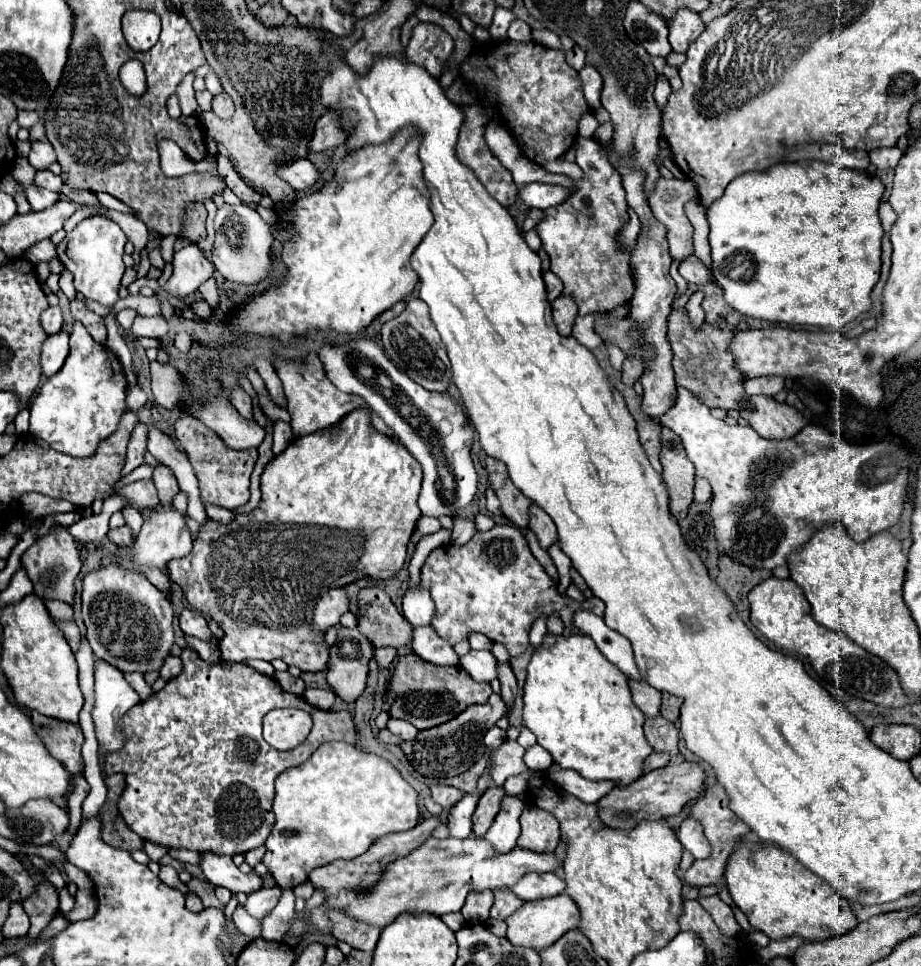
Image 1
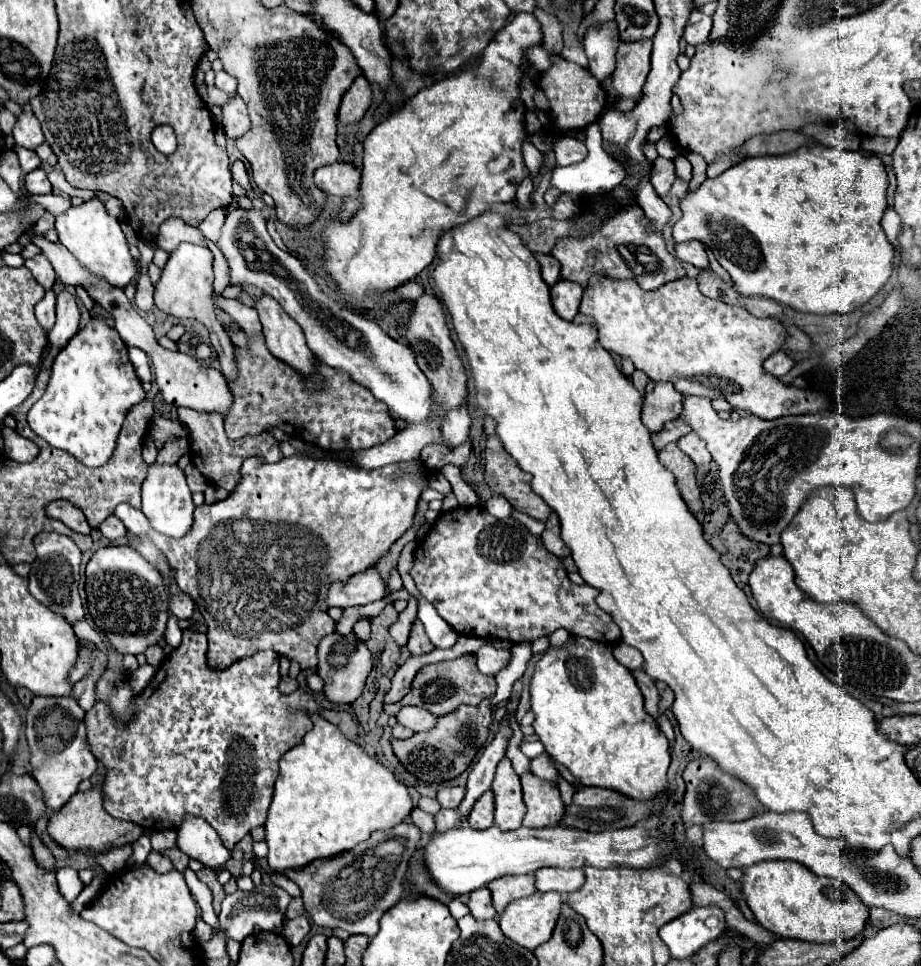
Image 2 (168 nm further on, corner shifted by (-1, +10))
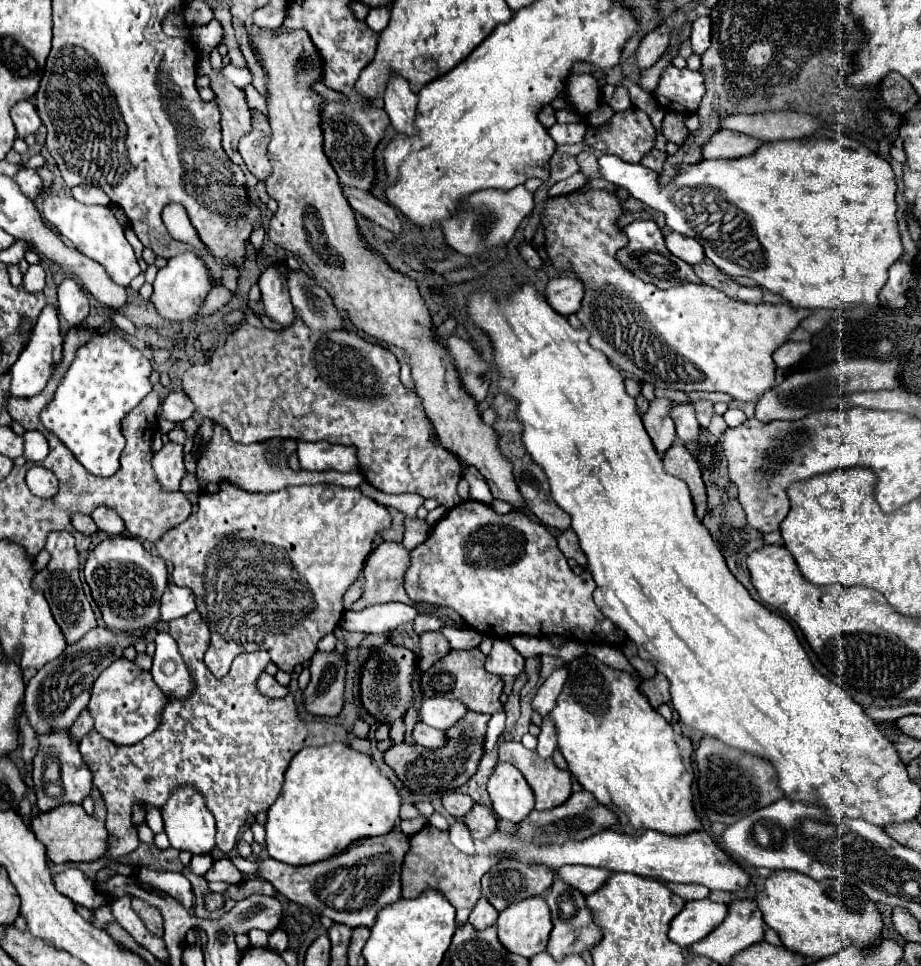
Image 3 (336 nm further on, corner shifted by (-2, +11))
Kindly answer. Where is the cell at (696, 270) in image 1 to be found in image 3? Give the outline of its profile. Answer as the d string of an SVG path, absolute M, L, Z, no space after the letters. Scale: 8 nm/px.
M669 232L669 234L665 236L665 246L667 246L667 250L669 250L673 256L685 260L685 262L691 264L691 266L705 260L705 252L703 252L701 244L699 244L695 238L681 236L681 234L677 234L677 232Z

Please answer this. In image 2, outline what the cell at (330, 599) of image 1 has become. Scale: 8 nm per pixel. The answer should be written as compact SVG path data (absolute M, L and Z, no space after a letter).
M374 567L364 573L356 573L346 583L336 581L328 589L328 607L354 607L368 605L384 597L384 583Z

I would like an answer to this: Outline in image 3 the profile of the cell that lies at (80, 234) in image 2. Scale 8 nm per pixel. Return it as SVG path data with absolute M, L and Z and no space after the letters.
M47 196L43 202L43 214L57 228L61 236L65 236L77 246L81 254L99 262L115 284L127 288L129 282L141 272L135 252L127 242L127 238L123 236L121 224L117 222L117 218L111 214L107 206L87 206L71 196Z

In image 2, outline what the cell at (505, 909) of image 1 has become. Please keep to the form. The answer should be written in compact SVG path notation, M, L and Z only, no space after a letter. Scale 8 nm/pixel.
M520 875L520 877L500 877L488 885L492 891L492 901L498 913L506 909L508 903L528 897L536 891L534 887L534 875Z

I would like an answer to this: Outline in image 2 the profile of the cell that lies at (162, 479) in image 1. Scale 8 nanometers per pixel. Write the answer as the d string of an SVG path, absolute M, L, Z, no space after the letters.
M188 439L170 441L158 451L156 465L176 465L178 459L184 455L184 451L188 451Z

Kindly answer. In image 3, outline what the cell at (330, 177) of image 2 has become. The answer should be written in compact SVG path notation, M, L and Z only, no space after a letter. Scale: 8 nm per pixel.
M343 188L343 192L345 192L345 198L349 200L353 210L361 212L365 218L375 222L377 226L391 230L395 236L401 236L401 230L403 230L401 220L399 220L397 212L389 204L381 202L379 198L375 198L371 194L359 192L355 188Z

